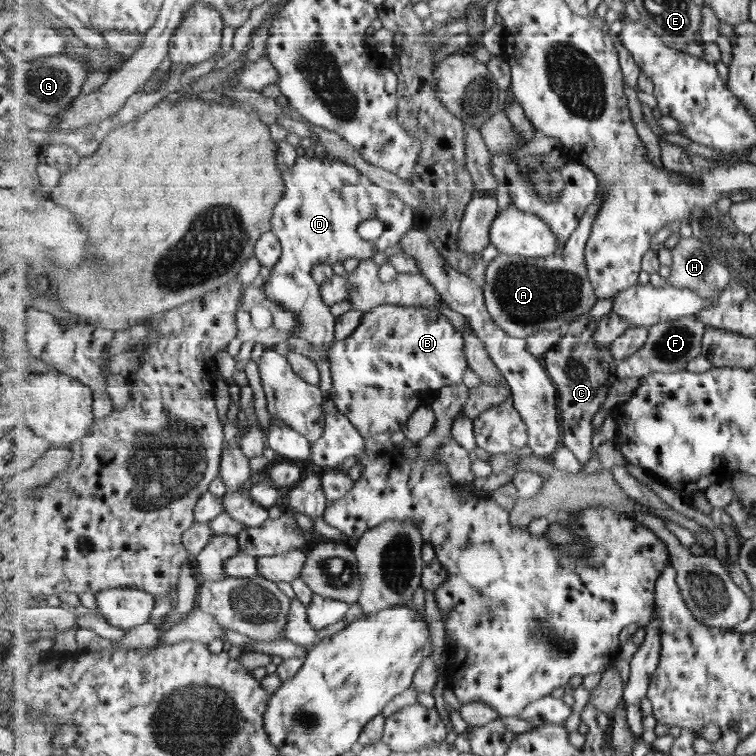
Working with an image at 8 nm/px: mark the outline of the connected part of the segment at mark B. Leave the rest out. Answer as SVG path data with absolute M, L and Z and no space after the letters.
M382 304L365 311L363 322L355 333L346 340L334 342L329 352L329 363L333 380L331 399L366 440L381 432L403 430L411 414L416 411L413 408L421 392L464 382L465 371L469 367L466 340L459 330L434 312L395 304Z

